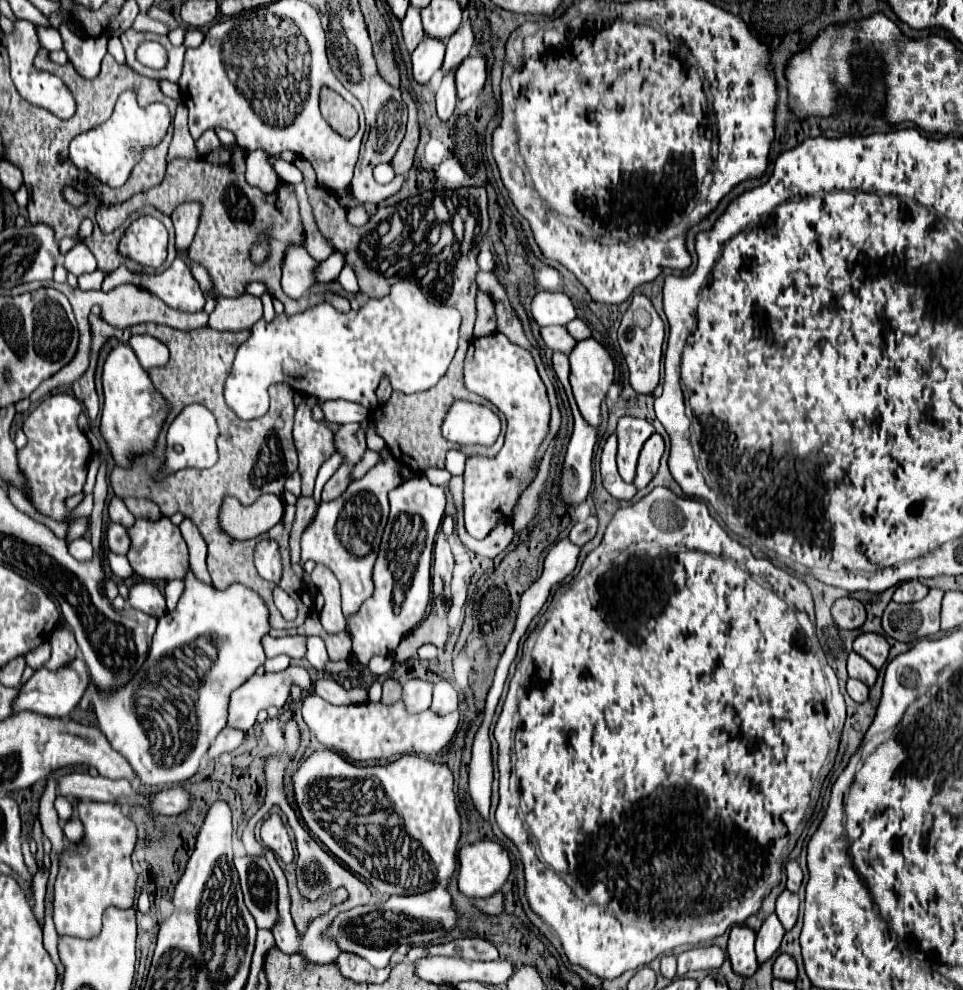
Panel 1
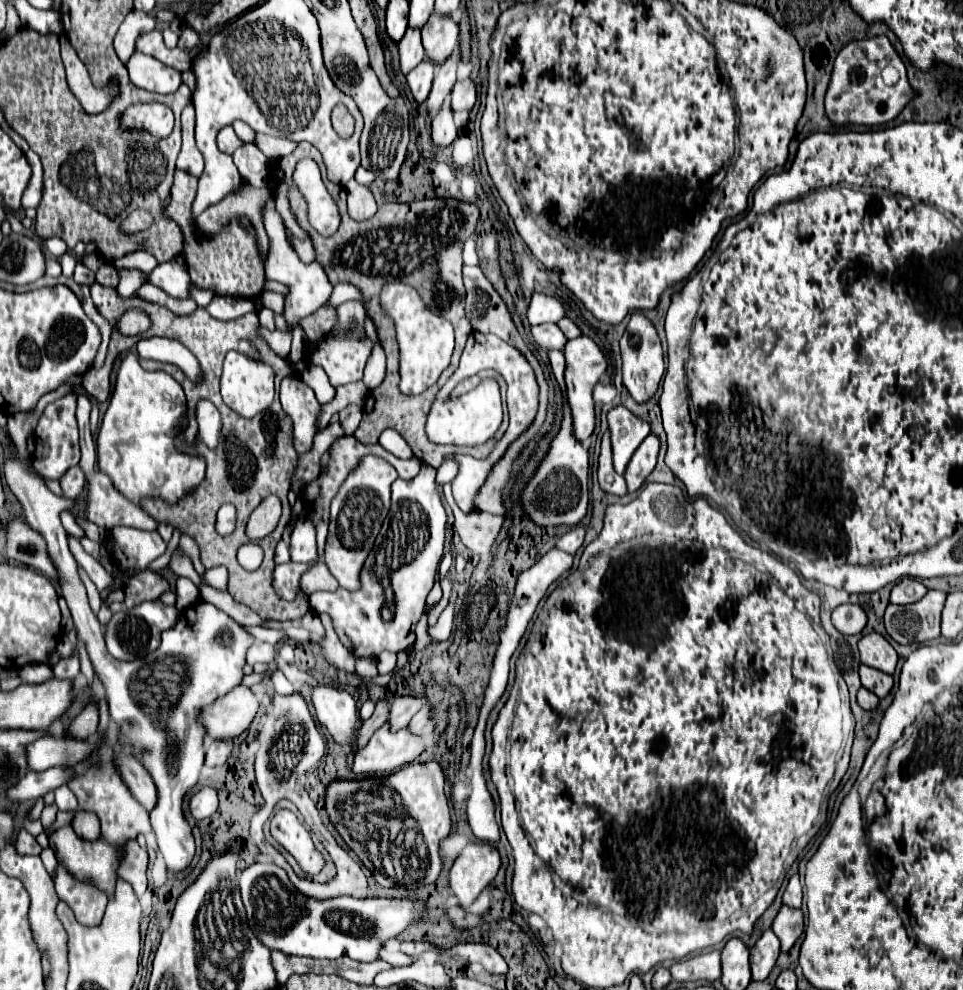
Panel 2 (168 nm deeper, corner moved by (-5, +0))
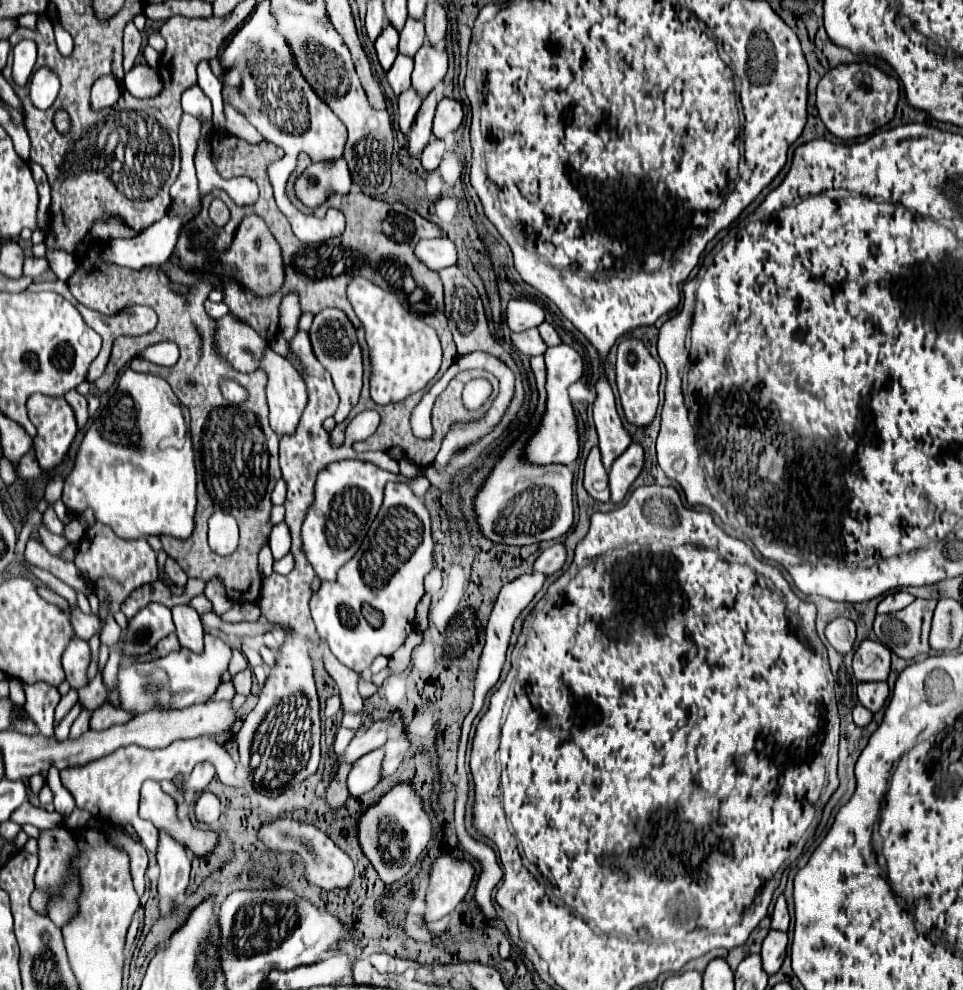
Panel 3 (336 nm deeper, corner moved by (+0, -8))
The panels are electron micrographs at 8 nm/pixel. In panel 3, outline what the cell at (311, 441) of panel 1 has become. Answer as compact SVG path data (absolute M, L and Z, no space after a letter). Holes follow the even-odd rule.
M266 347L266 349L264 349L258 369L262 369L262 371L268 375L266 399L268 399L268 419L270 419L270 427L272 427L278 435L292 433L294 427L296 427L298 421L300 421L302 409L306 407L306 387L304 387L304 381L300 379L298 371L292 367L292 363L290 363L286 357L274 353L272 347Z

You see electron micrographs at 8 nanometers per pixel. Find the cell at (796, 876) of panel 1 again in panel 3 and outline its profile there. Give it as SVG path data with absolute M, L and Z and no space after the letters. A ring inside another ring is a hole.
M780 895L776 899L774 911L772 911L772 923L770 929L778 929L778 931L786 931L790 925L790 915L788 915L788 907L786 907L786 899L784 895Z

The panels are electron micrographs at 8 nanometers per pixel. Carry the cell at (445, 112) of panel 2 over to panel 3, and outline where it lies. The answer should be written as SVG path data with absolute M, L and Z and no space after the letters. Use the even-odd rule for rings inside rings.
M436 137L430 139L430 145L422 151L420 155L420 161L422 161L422 167L426 171L434 171L440 161L442 161L442 155L444 155L444 141L438 141Z

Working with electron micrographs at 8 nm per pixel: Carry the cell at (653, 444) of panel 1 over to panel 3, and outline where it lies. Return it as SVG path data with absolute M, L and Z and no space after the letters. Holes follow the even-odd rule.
M632 443L610 467L610 501L614 503L620 503L632 481L640 475L642 471L642 465L644 465L644 451L638 443Z

